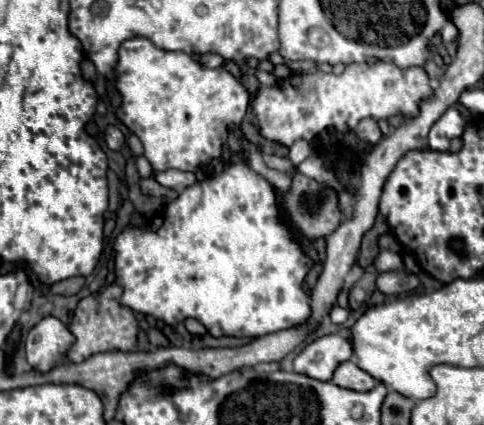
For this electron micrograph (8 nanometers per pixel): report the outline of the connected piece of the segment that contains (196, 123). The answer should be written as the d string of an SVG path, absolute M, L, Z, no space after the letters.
M131 38L121 44L115 64L115 86L123 98L117 118L143 142L143 156L151 162L155 172L169 168L195 172L201 164L219 158L227 142L227 126L241 124L249 106L249 92L223 66L213 70L205 68L189 54L157 48L147 38Z

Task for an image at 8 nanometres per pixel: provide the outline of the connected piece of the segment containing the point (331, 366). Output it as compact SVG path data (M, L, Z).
M331 334L307 344L293 360L293 370L315 380L331 380L339 364L351 360L353 350L345 334Z

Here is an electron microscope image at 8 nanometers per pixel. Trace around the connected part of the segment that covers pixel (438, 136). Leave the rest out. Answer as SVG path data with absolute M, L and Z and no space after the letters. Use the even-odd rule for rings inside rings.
M455 108L445 110L443 116L429 130L429 148L449 150L449 140L455 136L461 136L463 128L465 128L463 116Z

